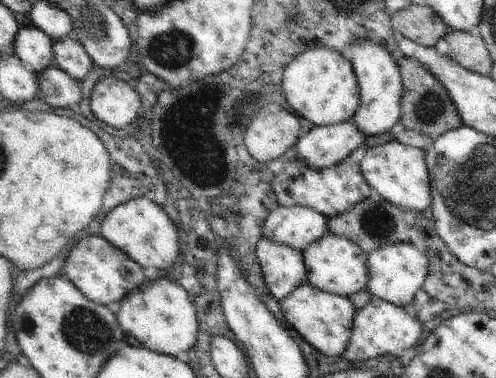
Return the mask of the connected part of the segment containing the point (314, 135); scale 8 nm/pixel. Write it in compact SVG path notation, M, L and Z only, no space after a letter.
M352 120L344 121L329 126L313 126L312 129L301 137L296 144L296 159L308 167L324 169L324 167L336 167L344 159L350 157L352 151L365 143L367 137L356 129Z

